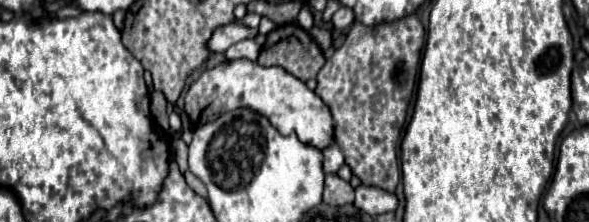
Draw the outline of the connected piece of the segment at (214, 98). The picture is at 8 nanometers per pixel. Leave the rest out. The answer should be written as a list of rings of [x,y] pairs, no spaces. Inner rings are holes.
[[[249,60],[225,62],[213,70],[205,70],[185,96],[185,112],[189,114],[193,128],[239,106],[247,106],[267,116],[281,134],[295,132],[303,144],[317,150],[325,150],[335,144],[335,124],[329,106],[301,80],[277,66],[265,68]]]

